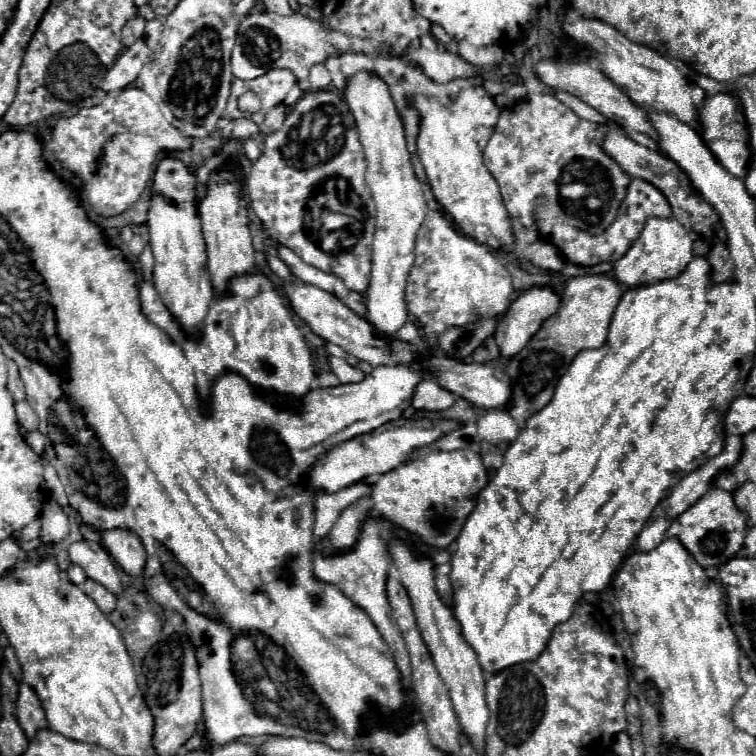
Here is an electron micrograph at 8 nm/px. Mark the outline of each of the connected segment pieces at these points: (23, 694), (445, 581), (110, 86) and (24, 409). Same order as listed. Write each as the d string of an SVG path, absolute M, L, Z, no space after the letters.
M27 684L19 686L19 700L17 700L17 720L21 730L27 738L33 738L37 730L47 728L47 716L43 712L41 700L35 696L35 690Z
M437 576L437 578L435 578L435 584L437 584L439 598L441 598L447 606L453 606L453 590L451 590L451 582L449 582L449 578L445 578L445 576Z
M143 40L135 42L131 48L127 48L117 58L111 72L107 72L103 90L105 92L115 92L115 90L123 90L123 88L131 86L137 80L141 68L149 62L151 62L151 48Z
M15 402L15 412L17 412L19 426L21 426L25 432L37 430L37 426L39 426L39 420L37 420L37 416L35 416L33 408L31 408L27 402Z

